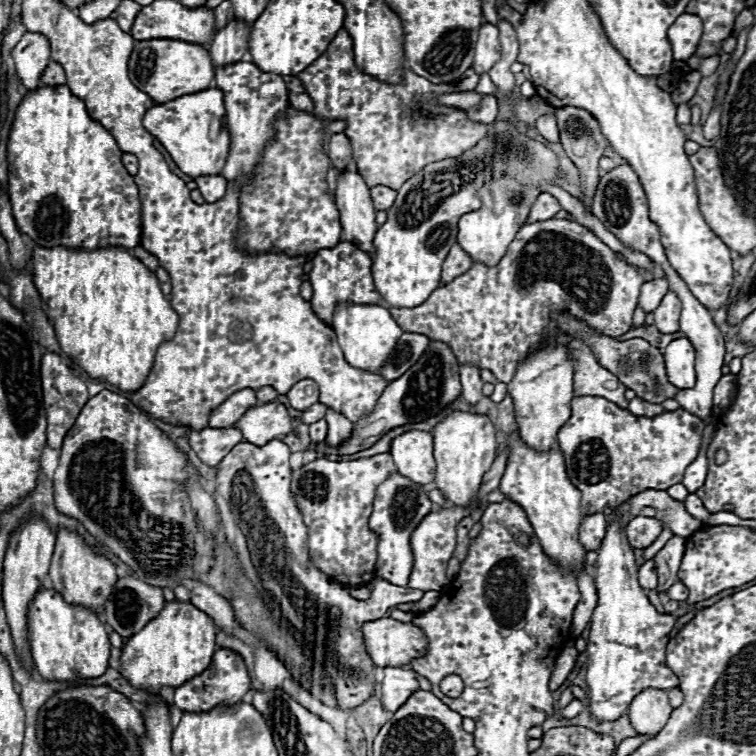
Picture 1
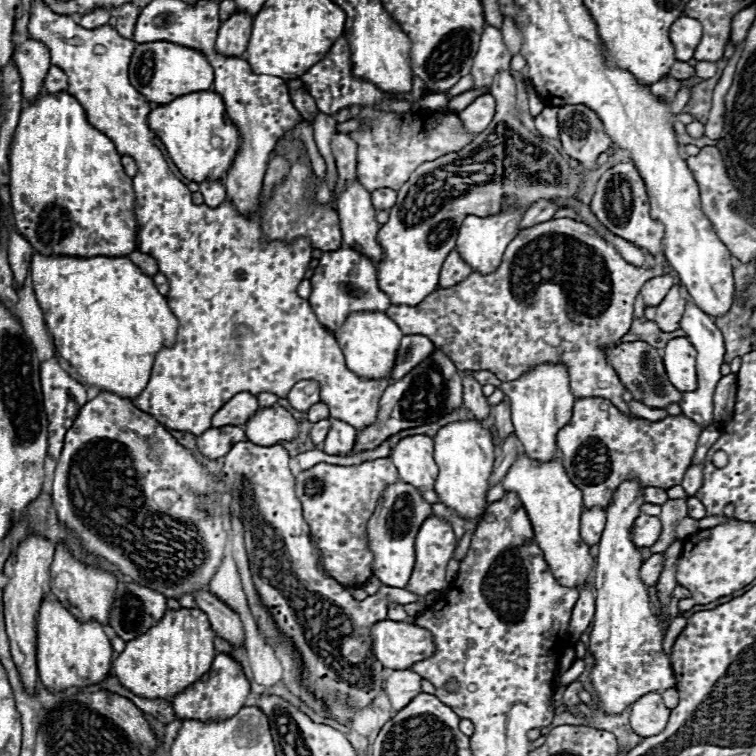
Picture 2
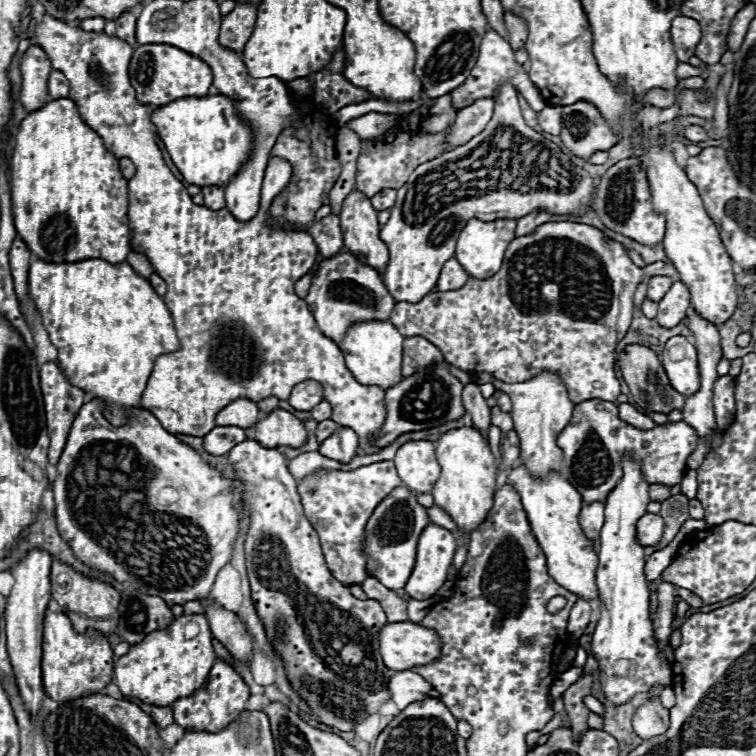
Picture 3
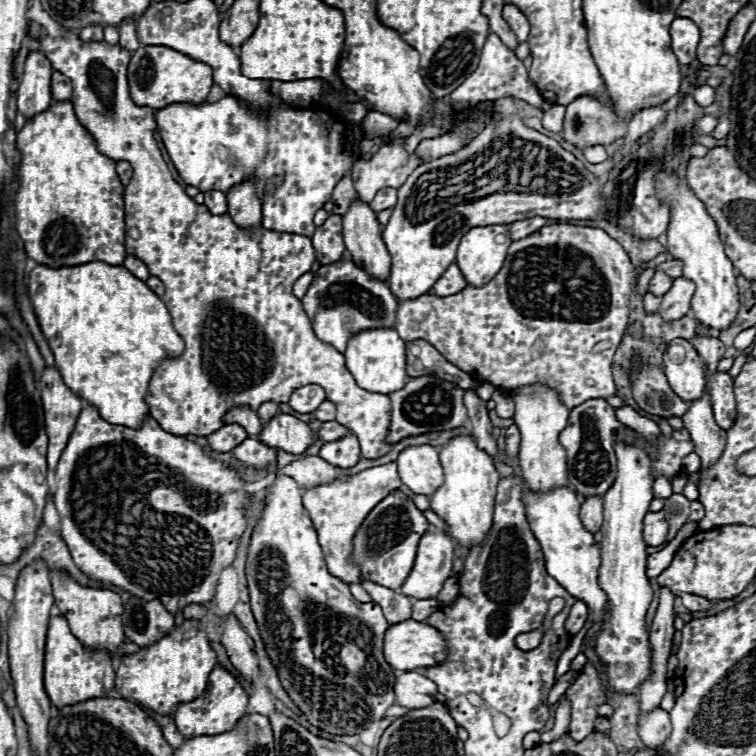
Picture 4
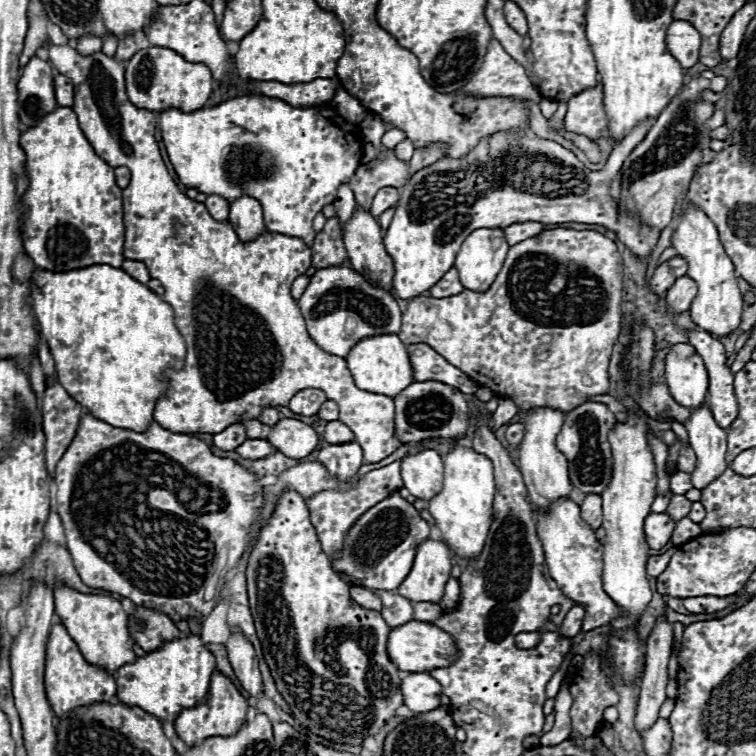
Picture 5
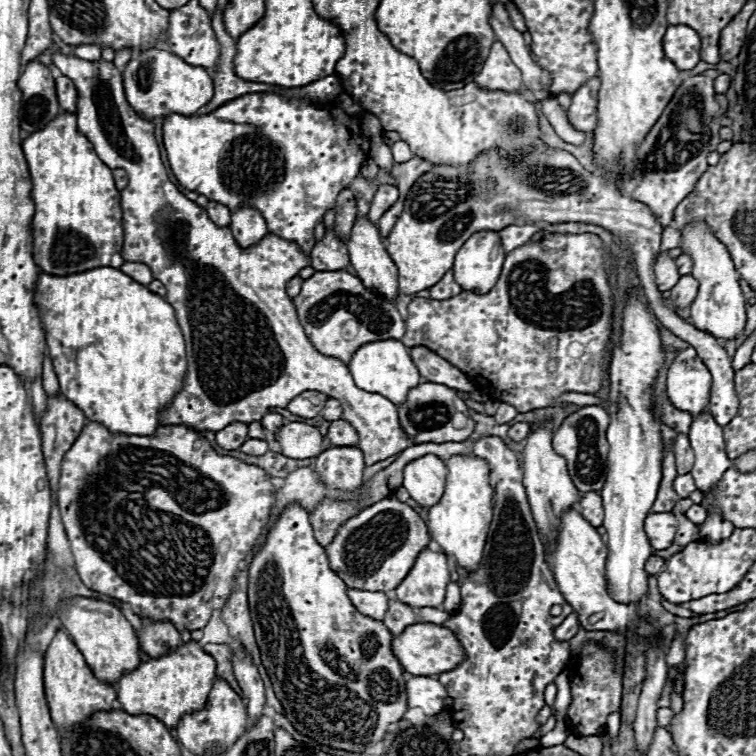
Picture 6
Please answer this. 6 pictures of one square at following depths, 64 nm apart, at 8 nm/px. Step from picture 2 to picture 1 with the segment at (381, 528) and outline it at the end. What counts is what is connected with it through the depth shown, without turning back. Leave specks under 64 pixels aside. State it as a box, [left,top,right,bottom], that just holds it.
[370,472,432,586]

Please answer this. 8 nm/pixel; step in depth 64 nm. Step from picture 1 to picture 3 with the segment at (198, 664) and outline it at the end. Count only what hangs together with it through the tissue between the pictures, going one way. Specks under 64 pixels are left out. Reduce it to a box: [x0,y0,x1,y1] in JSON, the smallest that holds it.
[114,614,216,706]

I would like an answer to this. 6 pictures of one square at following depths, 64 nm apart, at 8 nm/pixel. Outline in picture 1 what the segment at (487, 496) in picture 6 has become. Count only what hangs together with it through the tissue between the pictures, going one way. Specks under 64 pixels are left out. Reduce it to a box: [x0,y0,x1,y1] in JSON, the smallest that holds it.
[432,410,496,506]

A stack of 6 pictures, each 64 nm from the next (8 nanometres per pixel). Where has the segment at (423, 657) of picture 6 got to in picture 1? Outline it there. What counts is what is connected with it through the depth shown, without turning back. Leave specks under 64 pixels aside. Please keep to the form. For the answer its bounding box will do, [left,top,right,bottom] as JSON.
[362,616,426,666]

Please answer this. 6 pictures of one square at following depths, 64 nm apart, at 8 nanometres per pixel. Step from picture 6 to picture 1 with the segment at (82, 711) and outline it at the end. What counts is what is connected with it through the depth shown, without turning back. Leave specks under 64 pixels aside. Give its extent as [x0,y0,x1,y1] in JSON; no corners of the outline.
[28,586,110,680]

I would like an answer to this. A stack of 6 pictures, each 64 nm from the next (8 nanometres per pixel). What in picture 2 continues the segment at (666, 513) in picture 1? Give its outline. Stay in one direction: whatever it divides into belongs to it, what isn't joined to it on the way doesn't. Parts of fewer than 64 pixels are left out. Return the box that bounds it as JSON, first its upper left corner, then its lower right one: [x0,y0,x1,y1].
[644,488,698,540]

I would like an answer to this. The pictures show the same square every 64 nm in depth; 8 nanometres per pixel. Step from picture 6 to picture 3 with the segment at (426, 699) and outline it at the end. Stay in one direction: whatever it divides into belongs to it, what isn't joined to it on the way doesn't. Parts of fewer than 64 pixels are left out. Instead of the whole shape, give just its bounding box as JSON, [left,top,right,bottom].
[388,670,432,710]

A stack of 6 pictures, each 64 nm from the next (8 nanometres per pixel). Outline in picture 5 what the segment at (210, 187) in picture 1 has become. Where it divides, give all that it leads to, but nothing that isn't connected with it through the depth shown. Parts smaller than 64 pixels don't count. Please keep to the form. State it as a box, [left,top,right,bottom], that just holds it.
[206,194,228,220]

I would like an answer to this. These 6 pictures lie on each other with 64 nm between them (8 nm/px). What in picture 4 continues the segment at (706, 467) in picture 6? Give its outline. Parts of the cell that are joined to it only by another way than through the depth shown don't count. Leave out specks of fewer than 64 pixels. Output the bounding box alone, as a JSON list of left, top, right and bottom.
[682,388,726,466]

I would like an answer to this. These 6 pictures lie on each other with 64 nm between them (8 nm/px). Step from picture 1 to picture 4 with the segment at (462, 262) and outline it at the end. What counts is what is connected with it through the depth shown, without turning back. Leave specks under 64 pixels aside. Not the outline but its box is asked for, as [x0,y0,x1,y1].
[434,262,466,296]

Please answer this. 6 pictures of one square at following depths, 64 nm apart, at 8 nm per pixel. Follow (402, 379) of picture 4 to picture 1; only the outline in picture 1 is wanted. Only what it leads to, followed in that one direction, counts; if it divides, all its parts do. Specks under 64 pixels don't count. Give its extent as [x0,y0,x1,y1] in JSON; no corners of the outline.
[332,302,402,372]

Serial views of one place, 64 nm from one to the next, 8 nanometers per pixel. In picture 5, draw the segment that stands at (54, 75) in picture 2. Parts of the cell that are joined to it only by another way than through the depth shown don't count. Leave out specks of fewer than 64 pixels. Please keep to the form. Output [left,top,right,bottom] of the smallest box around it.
[54,74,74,106]

